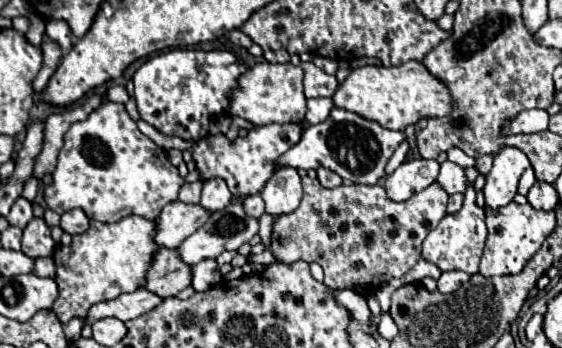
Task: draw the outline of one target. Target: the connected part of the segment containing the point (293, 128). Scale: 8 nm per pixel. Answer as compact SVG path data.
M269 124L253 128L245 138L237 138L235 142L229 142L223 134L215 134L195 144L193 158L201 172L201 180L221 176L223 180L227 180L229 190L235 196L249 196L249 194L259 194L263 190L267 180L275 172L273 160L277 160L281 152L287 152L293 144L297 144L299 138L301 138L299 124Z

